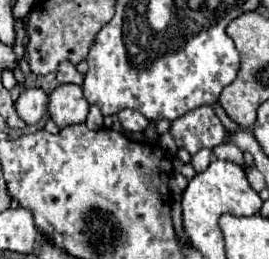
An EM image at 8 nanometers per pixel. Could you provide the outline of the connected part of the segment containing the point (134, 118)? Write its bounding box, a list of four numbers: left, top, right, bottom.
[118,109,150,133]

